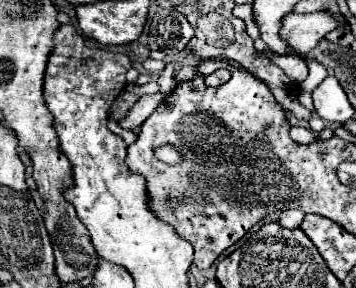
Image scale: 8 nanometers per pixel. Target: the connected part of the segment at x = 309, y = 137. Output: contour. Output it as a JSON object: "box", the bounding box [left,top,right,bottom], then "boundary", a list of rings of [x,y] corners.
{"box":[290,126,316,144],"boundary":[[[292,126],[290,136],[294,142],[300,142],[300,144],[312,144],[316,140],[316,134],[310,128],[302,128],[302,126]]]}

